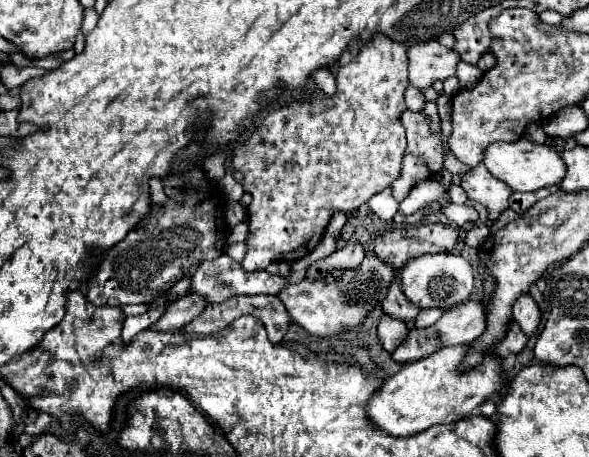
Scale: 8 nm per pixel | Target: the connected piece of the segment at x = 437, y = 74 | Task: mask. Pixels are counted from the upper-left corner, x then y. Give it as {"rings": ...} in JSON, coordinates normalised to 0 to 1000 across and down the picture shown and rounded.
{"rings":[[[720,90],[716,98],[696,98],[693,107],[693,155],[696,182],[720,199],[737,177],[757,177],[771,164],[781,125],[771,107],[747,98],[744,90]]]}

